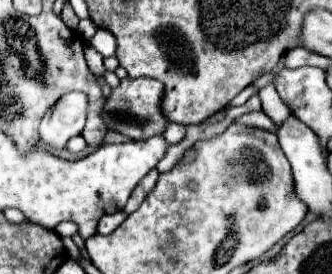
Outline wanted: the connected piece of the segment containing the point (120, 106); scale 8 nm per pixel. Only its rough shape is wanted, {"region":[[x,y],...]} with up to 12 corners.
{"region":[[124,78],[102,120],[130,140],[164,134],[164,84]]}

